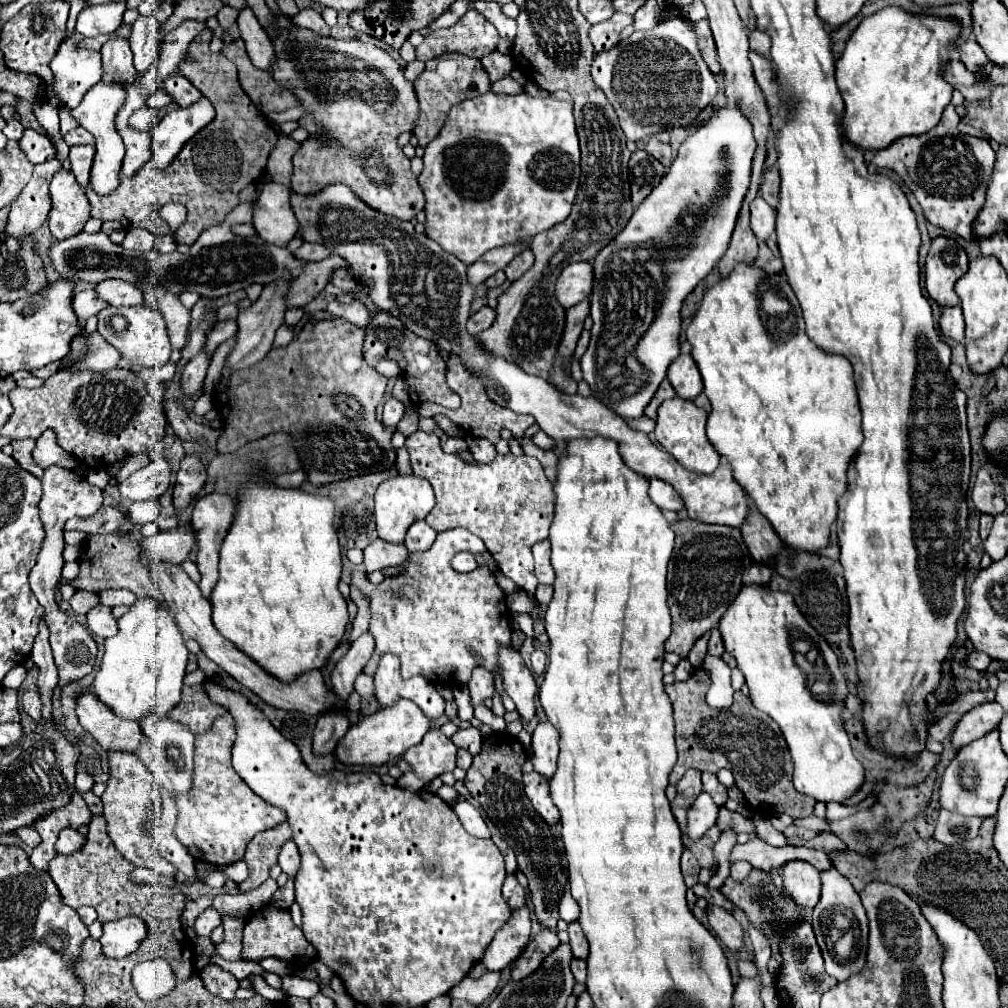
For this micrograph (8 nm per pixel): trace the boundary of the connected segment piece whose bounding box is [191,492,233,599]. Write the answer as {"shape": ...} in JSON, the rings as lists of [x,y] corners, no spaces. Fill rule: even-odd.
{"shape":[[[209,493],[201,499],[195,499],[195,505],[193,505],[193,515],[191,515],[191,527],[195,531],[195,537],[197,537],[197,567],[201,571],[201,583],[199,583],[199,589],[201,593],[209,599],[215,583],[217,583],[217,563],[219,563],[219,547],[221,547],[221,541],[225,539],[225,533],[229,529],[229,519],[233,519],[233,503],[231,503],[231,497],[229,495],[221,495],[221,493]]]}

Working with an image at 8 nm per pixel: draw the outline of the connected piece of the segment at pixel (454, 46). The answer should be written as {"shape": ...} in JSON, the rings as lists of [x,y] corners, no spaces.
{"shape":[[[471,9],[455,25],[451,25],[447,29],[429,31],[425,35],[425,41],[417,47],[417,59],[419,61],[429,61],[429,59],[435,59],[435,57],[439,57],[443,53],[461,53],[461,55],[467,55],[467,57],[481,59],[485,53],[491,53],[495,49],[497,41],[499,41],[497,29],[481,13]]]}

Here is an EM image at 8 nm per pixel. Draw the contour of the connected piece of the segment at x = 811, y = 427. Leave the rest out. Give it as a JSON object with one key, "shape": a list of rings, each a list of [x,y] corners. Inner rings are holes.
{"shape":[[[737,263],[733,271],[719,279],[719,283],[711,285],[705,289],[705,295],[701,299],[701,305],[697,313],[693,315],[689,327],[685,329],[685,337],[691,343],[691,357],[695,359],[703,383],[705,383],[705,395],[711,401],[711,413],[707,419],[707,437],[715,445],[715,449],[727,459],[727,463],[733,467],[733,475],[737,483],[745,489],[745,493],[753,499],[761,515],[773,525],[777,535],[791,547],[803,549],[809,553],[817,553],[819,549],[827,547],[829,543],[829,533],[831,525],[837,517],[837,497],[845,491],[845,469],[849,467],[849,461],[857,453],[863,433],[861,433],[861,411],[859,411],[859,401],[857,401],[857,391],[855,391],[855,381],[853,381],[853,369],[851,363],[843,355],[835,353],[823,353],[819,345],[815,345],[801,323],[801,319],[761,319],[761,305],[759,305],[759,285],[765,279],[763,269],[757,265],[749,263]]]}

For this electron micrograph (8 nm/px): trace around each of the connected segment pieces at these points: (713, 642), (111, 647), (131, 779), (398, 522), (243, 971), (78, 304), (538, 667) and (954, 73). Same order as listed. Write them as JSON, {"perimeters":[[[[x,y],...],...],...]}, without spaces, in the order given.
{"perimeters":[[[[713,629],[713,631],[711,631],[711,637],[709,637],[709,653],[711,653],[711,655],[717,655],[717,657],[721,657],[721,655],[725,653],[723,637],[721,637],[719,629]]],[[[141,597],[117,619],[119,633],[105,639],[101,669],[93,681],[95,695],[125,719],[141,719],[145,711],[169,713],[181,695],[189,649],[169,609],[159,607],[151,597]]],[[[109,751],[109,781],[107,781],[107,789],[103,795],[103,815],[107,819],[107,835],[111,837],[111,841],[115,843],[115,847],[123,853],[125,859],[129,859],[133,865],[141,867],[151,867],[153,871],[157,871],[159,875],[171,875],[175,873],[175,867],[171,863],[167,863],[159,851],[153,847],[151,837],[147,837],[143,821],[147,817],[147,805],[149,805],[149,813],[153,809],[151,799],[149,799],[149,789],[151,789],[151,773],[149,769],[145,769],[143,761],[137,759],[135,753],[121,753],[121,751]]],[[[397,475],[383,481],[375,491],[375,523],[377,523],[379,537],[389,543],[403,543],[411,523],[425,519],[427,513],[433,509],[433,505],[435,505],[433,487],[429,485],[429,481],[421,477]]],[[[215,953],[215,957],[211,957],[211,963],[219,965],[226,971],[233,974],[238,980],[242,980],[247,976],[261,975],[264,969],[258,962],[254,961],[227,961],[224,960],[219,954]]],[[[93,289],[77,291],[73,295],[73,311],[81,321],[87,321],[91,315],[97,315],[105,307],[107,307],[105,301],[101,301]]],[[[535,649],[531,655],[531,665],[533,665],[535,673],[543,673],[545,665],[547,665],[547,655],[541,649]]],[[[959,59],[949,61],[949,69],[945,69],[945,81],[949,85],[975,85],[977,77],[973,77],[973,73],[969,73],[965,69],[965,65]]]]}

